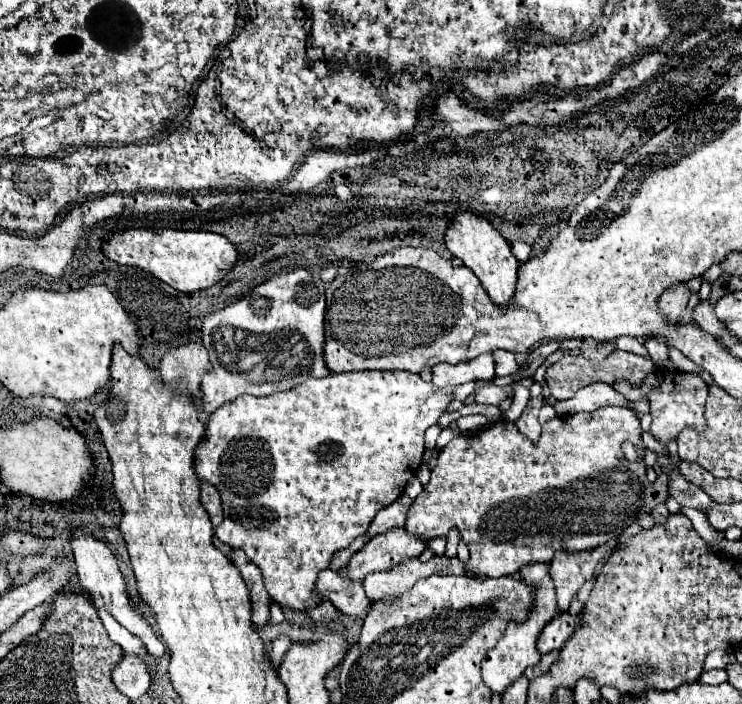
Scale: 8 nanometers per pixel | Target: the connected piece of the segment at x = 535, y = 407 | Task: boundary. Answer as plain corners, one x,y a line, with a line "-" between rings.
534,381
534,385
530,387
530,401
526,405
526,409
522,411
520,419
516,421
518,429
522,435
526,435
532,443
536,443
540,439
540,423
538,423
538,411
544,403
542,399
542,385
538,381

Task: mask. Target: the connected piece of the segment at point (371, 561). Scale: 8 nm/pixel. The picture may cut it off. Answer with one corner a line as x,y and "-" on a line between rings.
394,529
372,537
350,561
340,569
352,581
362,581
372,571
388,571
404,559
418,557
426,549
426,541
408,535
404,529

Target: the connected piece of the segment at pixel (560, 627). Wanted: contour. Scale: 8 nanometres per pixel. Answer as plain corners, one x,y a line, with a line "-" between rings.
574,597
572,599
572,605
568,611
562,611
560,615
556,615
540,633
538,637
538,651
544,655
544,653
550,653
554,649
562,649
564,643
570,639
570,635
574,633
576,629
576,621
578,621
578,615
582,611
584,603

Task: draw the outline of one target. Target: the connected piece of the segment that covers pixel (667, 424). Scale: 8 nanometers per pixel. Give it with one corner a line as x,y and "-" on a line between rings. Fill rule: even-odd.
654,369
642,379
640,385
632,385
628,379
616,379
616,383
612,387
620,395
624,395
624,399
630,401
630,403
640,401
642,397
648,399
650,415
652,415
650,433
662,445
666,445
670,439
676,439
678,433
684,427
704,431
704,423
706,423
704,403
706,403
706,397
708,397
708,385
696,373
682,373
682,371
676,371
676,369

